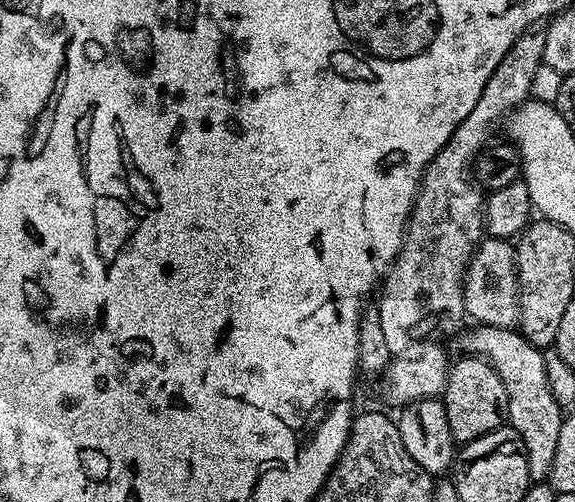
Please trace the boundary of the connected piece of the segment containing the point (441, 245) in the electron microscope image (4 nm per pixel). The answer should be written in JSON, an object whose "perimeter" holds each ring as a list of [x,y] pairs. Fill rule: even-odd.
{"perimeter":[[[533,28],[524,31],[514,40],[510,52],[502,56],[502,64],[494,68],[494,76],[486,80],[486,88],[482,88],[482,96],[478,96],[478,104],[474,104],[474,112],[454,128],[450,140],[430,160],[424,169],[424,177],[420,179],[420,190],[416,194],[416,202],[412,205],[412,214],[408,217],[408,228],[404,231],[404,243],[392,267],[385,276],[382,289],[379,291],[378,309],[386,345],[392,356],[399,356],[409,349],[411,342],[419,343],[428,340],[431,334],[455,335],[465,325],[464,313],[464,273],[486,234],[484,205],[486,194],[474,177],[474,167],[482,153],[489,145],[488,137],[496,125],[503,123],[508,115],[522,103],[529,101],[532,81],[536,73],[542,70],[544,60],[544,30]]]}

